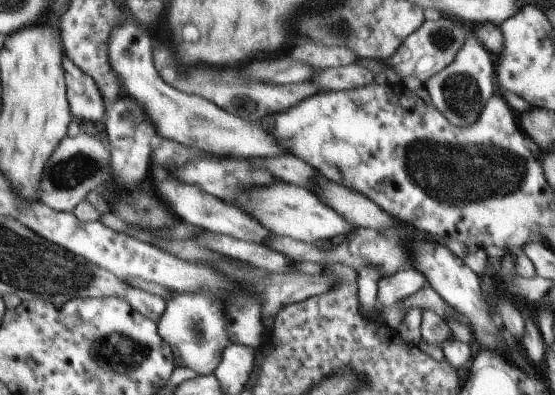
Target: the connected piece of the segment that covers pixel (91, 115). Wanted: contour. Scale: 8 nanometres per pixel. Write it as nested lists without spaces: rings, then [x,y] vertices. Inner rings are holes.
[[[68,54],[64,56],[68,94],[75,118],[99,122],[108,116],[106,96],[98,82]]]

